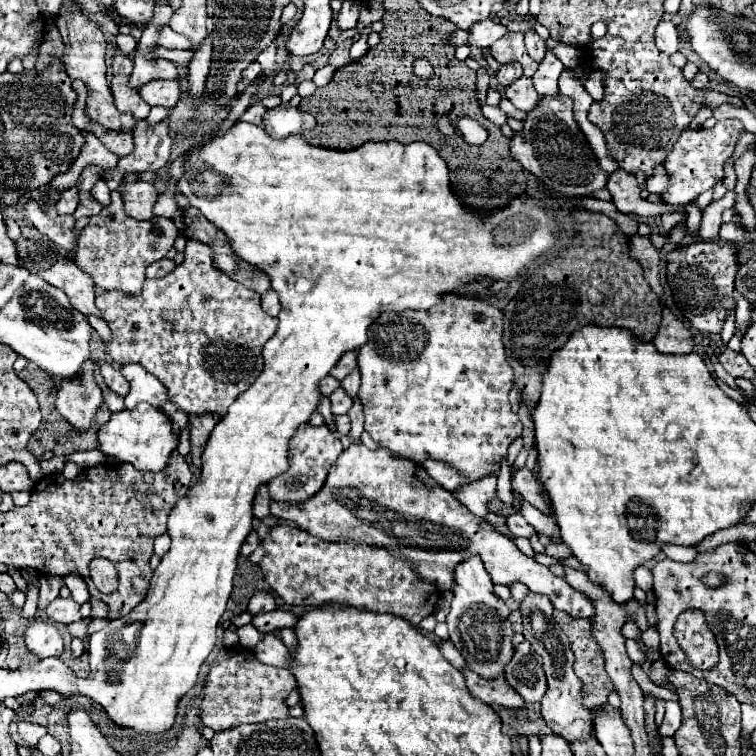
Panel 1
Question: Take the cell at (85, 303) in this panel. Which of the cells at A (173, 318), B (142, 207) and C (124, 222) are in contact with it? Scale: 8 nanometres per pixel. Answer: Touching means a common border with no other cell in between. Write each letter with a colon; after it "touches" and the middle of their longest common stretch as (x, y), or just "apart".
A: touches (96, 305)
B: apart
C: touches (86, 272)

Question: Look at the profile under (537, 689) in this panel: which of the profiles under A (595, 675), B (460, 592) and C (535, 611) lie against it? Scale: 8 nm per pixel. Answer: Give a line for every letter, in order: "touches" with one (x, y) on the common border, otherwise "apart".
A: apart
B: touches (509, 662)
C: touches (542, 666)

